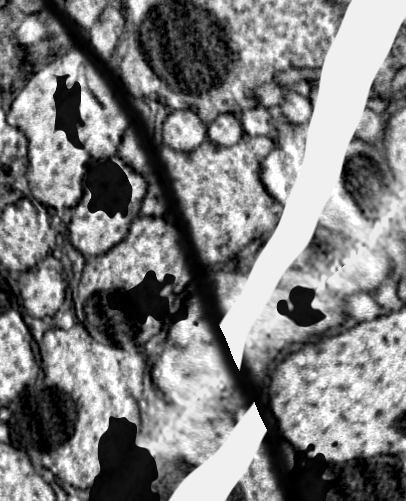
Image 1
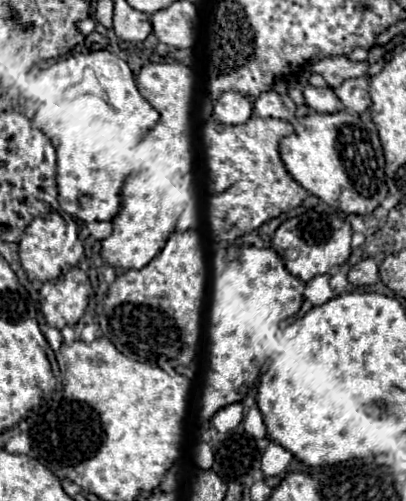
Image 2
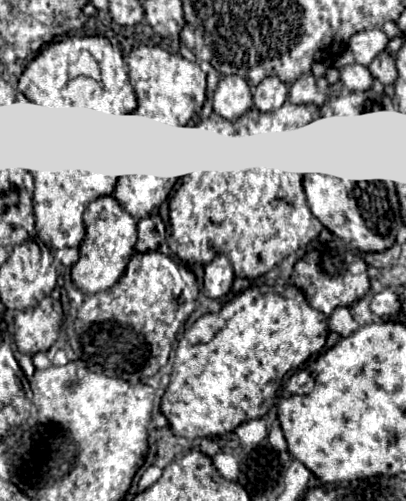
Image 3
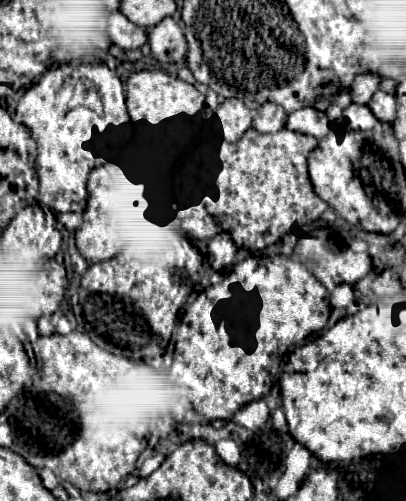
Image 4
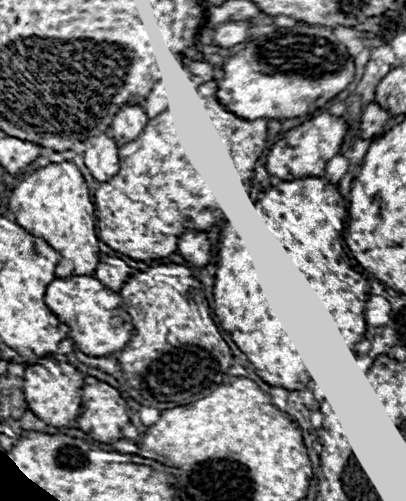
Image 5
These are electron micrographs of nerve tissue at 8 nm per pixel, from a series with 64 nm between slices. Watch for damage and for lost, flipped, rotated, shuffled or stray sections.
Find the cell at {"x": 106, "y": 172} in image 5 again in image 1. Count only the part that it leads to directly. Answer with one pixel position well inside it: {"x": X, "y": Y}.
{"x": 185, "y": 131}

